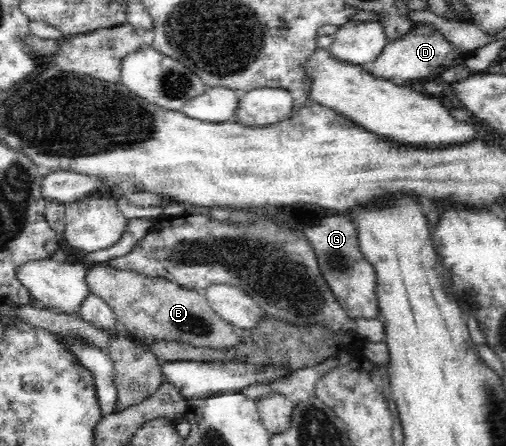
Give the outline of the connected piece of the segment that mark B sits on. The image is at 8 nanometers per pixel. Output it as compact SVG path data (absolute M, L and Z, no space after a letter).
M103 263L90 266L87 283L90 292L110 305L118 325L127 335L148 341L181 341L192 346L210 348L232 347L239 342L242 330L216 314L203 290L180 286L160 276L118 270Z

